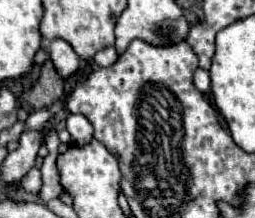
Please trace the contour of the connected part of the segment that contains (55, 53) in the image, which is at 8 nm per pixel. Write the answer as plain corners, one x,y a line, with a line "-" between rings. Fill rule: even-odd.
54,39
48,45
48,51
50,51
50,59
52,59
56,71
62,77
70,77
78,71
78,55
70,47
70,43
66,43
64,39

